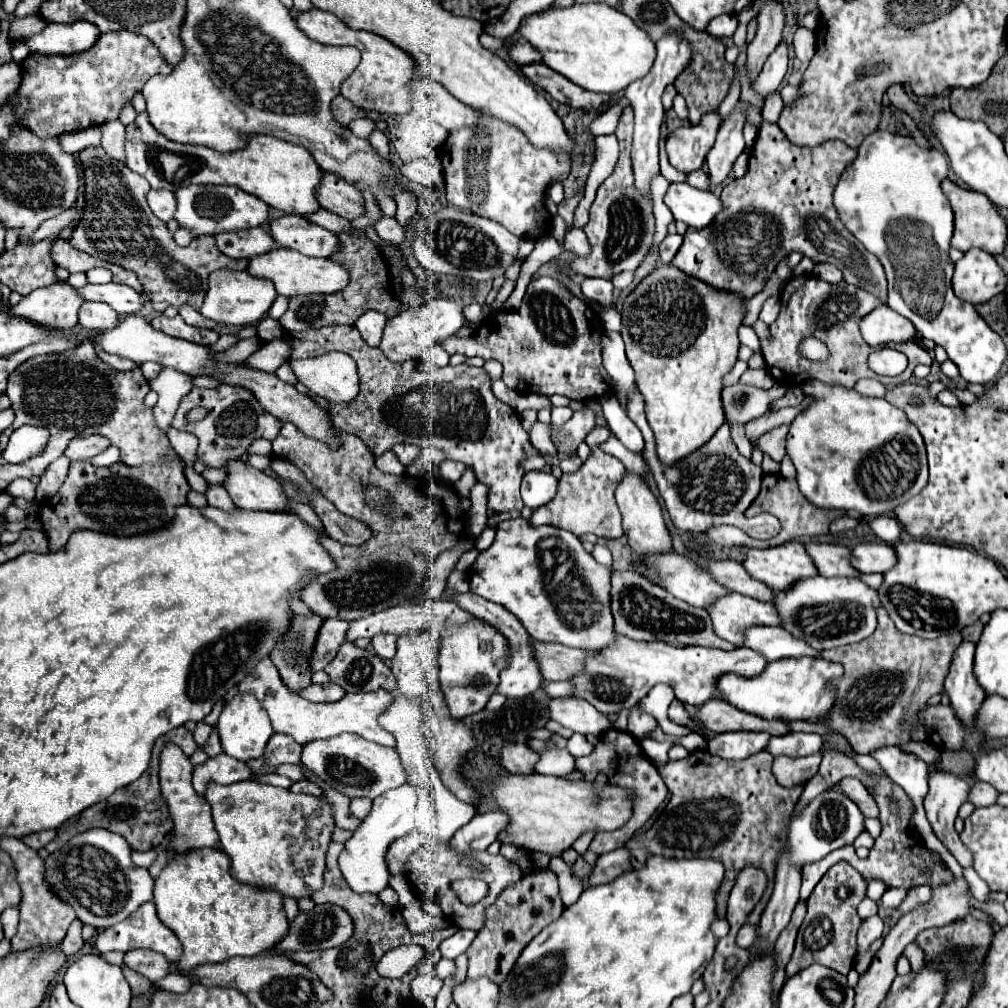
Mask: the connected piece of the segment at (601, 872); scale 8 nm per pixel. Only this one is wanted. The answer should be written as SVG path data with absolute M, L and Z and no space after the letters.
M625 847L615 849L607 855L601 855L589 875L589 887L597 887L597 885L605 885L613 879L617 879L621 873L629 871L631 863L629 863L629 851Z

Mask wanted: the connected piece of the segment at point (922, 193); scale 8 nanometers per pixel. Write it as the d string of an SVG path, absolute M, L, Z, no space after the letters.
M881 131L867 135L857 149L855 161L851 161L833 193L833 203L839 221L849 229L867 251L879 257L885 267L889 283L889 307L907 317L915 329L925 337L941 345L949 359L959 367L961 377L967 383L987 385L997 379L997 373L1007 357L1007 349L1001 337L983 321L971 303L953 295L951 277L953 261L949 259L949 241L953 235L953 211L947 197L941 191L941 181L947 179L949 161L939 149L919 147L913 137Z

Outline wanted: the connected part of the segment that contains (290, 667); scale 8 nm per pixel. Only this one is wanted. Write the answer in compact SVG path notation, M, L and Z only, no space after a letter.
M295 615L295 621L291 621L291 629L287 631L287 635L283 635L283 641L277 643L271 653L271 661L279 669L283 683L295 693L311 683L309 655L313 651L313 643L321 623L323 619L319 615Z

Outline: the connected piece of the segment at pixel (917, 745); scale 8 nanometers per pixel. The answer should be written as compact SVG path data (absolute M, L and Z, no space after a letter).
M910 741L909 743L900 745L899 747L907 753L912 753L918 756L929 765L935 762L940 754L937 747L926 742Z

